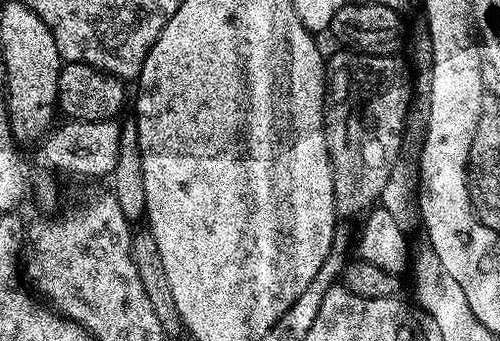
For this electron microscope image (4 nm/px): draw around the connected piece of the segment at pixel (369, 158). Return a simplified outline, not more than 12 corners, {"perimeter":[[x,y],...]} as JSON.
{"perimeter":[[339,49],[325,68],[338,216],[399,165],[408,62]]}

